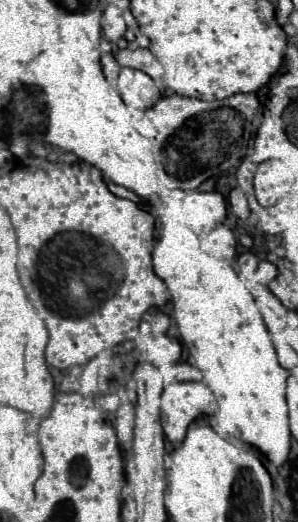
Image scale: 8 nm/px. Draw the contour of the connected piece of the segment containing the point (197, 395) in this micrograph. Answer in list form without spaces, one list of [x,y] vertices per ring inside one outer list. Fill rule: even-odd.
[[[175,382],[165,386],[161,396],[161,424],[169,442],[179,444],[189,424],[199,416],[215,414],[213,392],[203,382]]]

